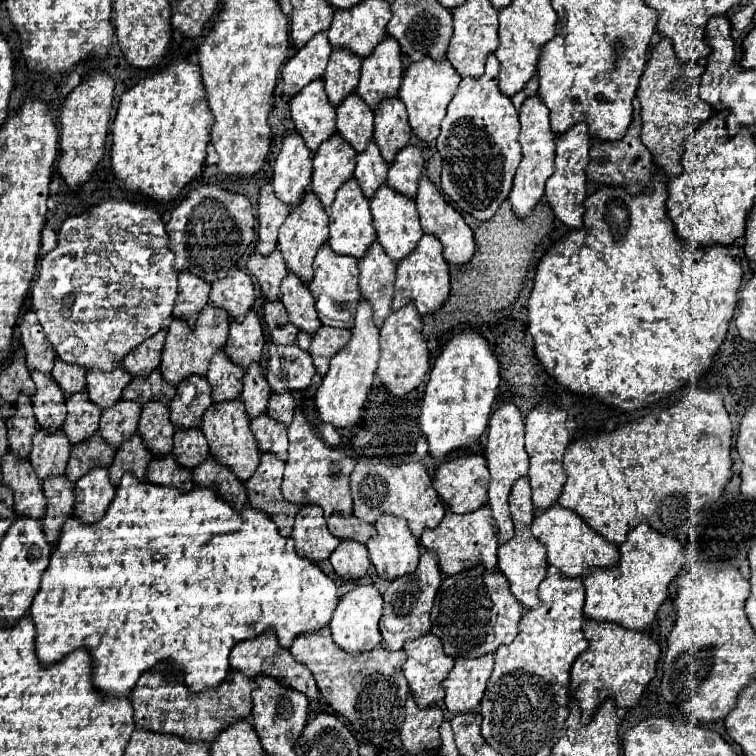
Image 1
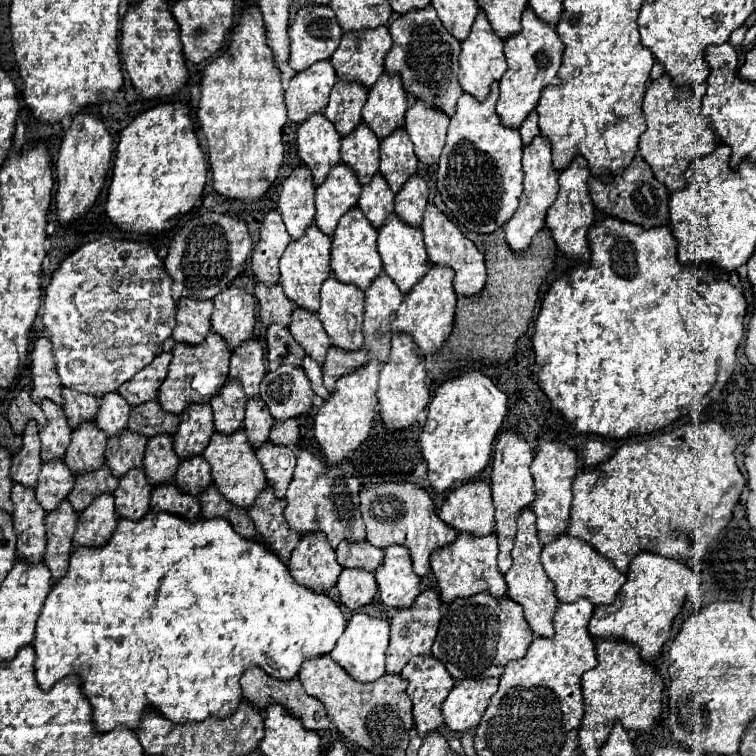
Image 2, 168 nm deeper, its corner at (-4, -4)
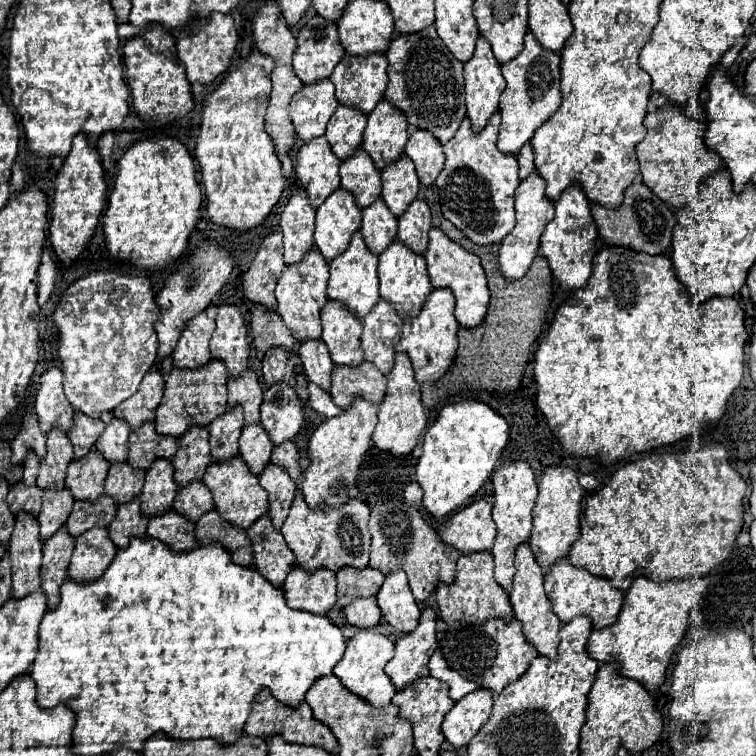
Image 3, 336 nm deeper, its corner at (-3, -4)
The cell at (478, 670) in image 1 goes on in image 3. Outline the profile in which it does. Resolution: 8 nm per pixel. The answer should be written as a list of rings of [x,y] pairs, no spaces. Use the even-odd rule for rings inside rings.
[[[478,688],[464,698],[460,698],[454,708],[444,716],[442,732],[446,740],[454,746],[466,746],[480,726],[488,720],[494,704],[494,694],[490,688]]]

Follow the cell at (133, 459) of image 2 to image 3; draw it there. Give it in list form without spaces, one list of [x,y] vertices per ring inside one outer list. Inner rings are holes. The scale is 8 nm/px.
[[[114,462],[110,464],[104,492],[108,492],[108,496],[112,496],[118,504],[122,504],[132,496],[138,496],[142,484],[144,484],[142,468],[134,468],[130,462]]]

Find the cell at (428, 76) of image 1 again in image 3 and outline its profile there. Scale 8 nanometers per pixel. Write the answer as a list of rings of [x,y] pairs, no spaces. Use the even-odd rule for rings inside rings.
[[[414,128],[406,144],[406,156],[414,162],[420,182],[424,186],[434,184],[436,176],[444,166],[444,152],[440,140],[428,130]]]

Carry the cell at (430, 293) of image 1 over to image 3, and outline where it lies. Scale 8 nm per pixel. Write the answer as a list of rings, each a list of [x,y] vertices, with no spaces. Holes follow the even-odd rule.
[[[434,288],[426,300],[422,310],[416,316],[404,318],[402,338],[394,344],[396,352],[408,352],[412,360],[412,368],[416,372],[416,380],[420,384],[424,382],[436,382],[452,364],[458,338],[456,338],[458,322],[454,318],[454,294],[448,288]]]

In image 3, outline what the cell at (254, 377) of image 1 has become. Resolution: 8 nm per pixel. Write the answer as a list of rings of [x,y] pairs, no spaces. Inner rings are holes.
[[[248,424],[242,430],[240,436],[240,456],[246,460],[248,468],[254,474],[260,474],[260,468],[270,462],[270,452],[272,452],[272,440],[268,432],[258,424]]]

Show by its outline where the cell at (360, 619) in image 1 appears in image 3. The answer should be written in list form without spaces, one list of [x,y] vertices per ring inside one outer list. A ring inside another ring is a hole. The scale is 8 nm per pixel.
[[[362,628],[346,644],[348,644],[346,652],[344,652],[342,660],[334,666],[334,674],[344,682],[344,686],[350,692],[354,692],[354,694],[370,700],[374,706],[386,706],[386,704],[390,704],[396,688],[388,680],[388,676],[384,672],[384,666],[394,656],[394,642],[388,636],[384,636],[380,632],[374,632],[372,628]]]

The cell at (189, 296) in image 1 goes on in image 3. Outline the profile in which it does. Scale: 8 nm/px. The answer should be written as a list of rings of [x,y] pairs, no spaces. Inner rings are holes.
[[[206,310],[198,312],[186,322],[182,334],[172,352],[172,362],[176,368],[198,368],[210,360],[210,336],[214,332],[214,320]]]

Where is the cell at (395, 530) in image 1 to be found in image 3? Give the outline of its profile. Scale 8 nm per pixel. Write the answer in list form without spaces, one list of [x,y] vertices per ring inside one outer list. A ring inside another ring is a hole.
[[[394,570],[386,576],[378,592],[378,606],[386,622],[390,622],[398,632],[410,632],[418,624],[420,606],[412,596],[408,578],[404,570]]]

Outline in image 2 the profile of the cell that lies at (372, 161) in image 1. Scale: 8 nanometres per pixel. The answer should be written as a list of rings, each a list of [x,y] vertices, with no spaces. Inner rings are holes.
[[[375,174],[371,184],[363,186],[359,208],[365,214],[367,220],[371,220],[373,228],[379,228],[385,224],[385,216],[391,216],[393,212],[393,198],[395,194],[385,184],[385,178],[381,174]]]

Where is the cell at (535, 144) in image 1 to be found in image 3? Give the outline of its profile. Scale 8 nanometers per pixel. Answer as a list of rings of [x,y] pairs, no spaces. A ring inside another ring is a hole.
[[[532,172],[528,178],[524,178],[516,190],[516,226],[514,230],[500,242],[500,270],[504,272],[504,276],[508,276],[510,280],[514,278],[522,278],[524,272],[528,272],[534,256],[538,254],[538,246],[540,246],[540,236],[544,232],[544,226],[554,218],[554,202],[550,198],[546,198],[544,194],[546,182],[538,172]]]

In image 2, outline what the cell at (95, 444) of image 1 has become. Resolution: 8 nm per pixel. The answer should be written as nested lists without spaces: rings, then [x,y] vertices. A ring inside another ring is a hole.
[[[103,466],[85,476],[77,476],[75,488],[67,500],[71,502],[75,512],[83,512],[91,504],[91,500],[95,500],[105,492],[113,494],[115,488],[117,488],[117,478],[111,474],[109,466]]]

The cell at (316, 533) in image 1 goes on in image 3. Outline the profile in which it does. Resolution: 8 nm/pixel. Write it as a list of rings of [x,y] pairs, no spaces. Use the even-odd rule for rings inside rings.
[[[296,566],[284,582],[284,594],[290,608],[326,614],[336,604],[336,574],[328,568],[306,572]]]

